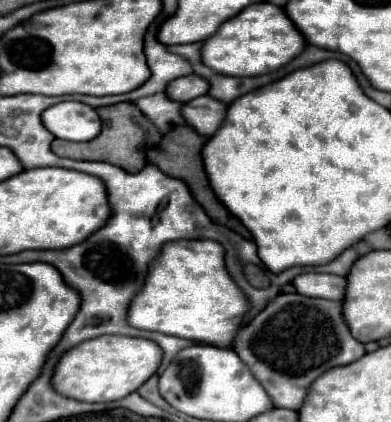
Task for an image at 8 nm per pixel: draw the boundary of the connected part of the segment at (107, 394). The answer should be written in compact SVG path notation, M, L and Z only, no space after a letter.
M99 336L65 352L55 368L53 388L79 402L113 402L137 392L161 366L163 350L145 338Z

